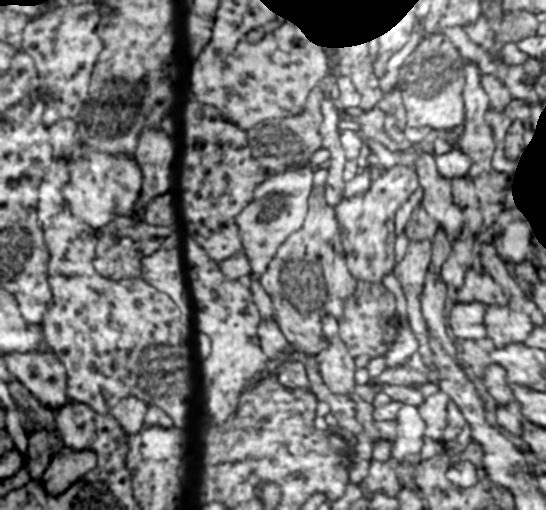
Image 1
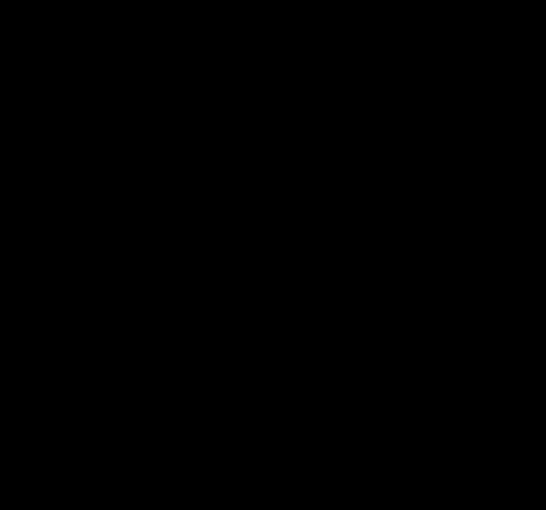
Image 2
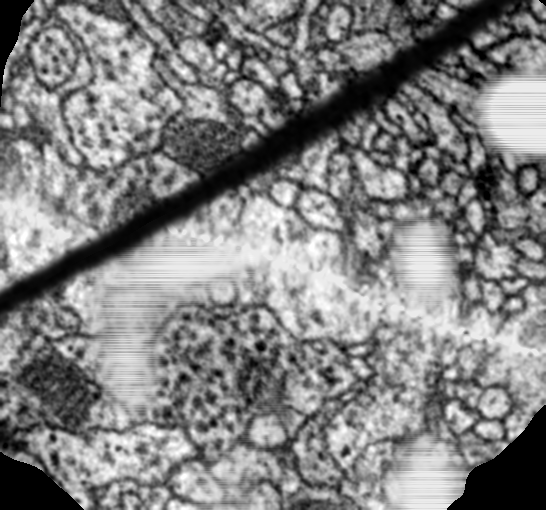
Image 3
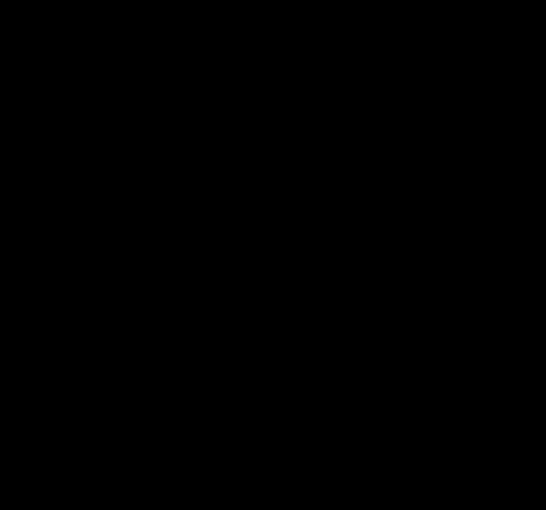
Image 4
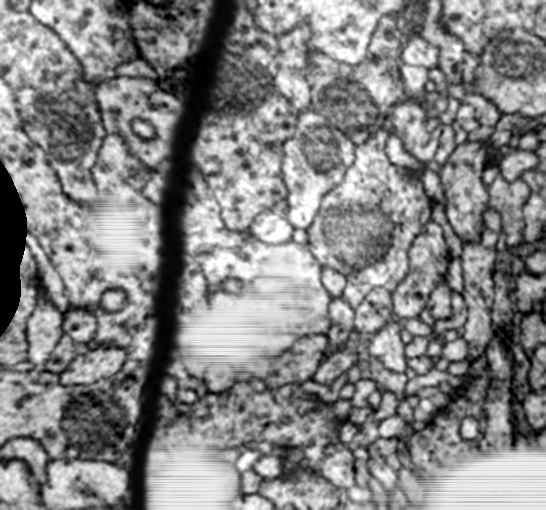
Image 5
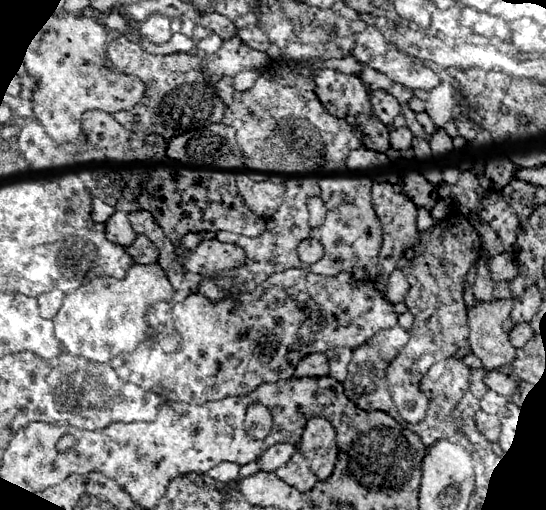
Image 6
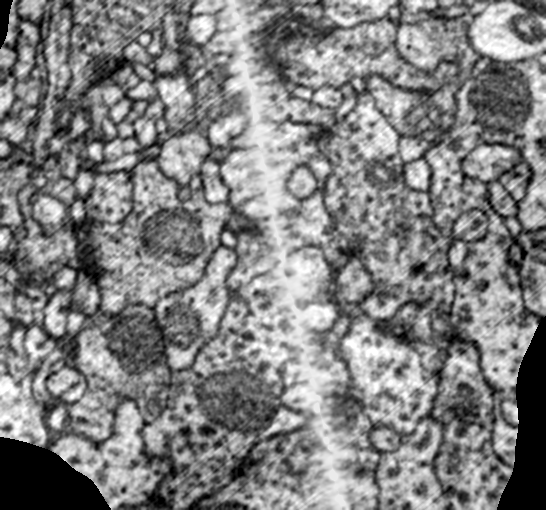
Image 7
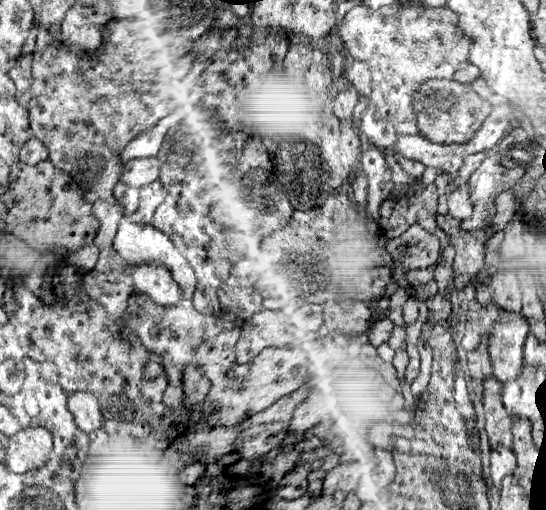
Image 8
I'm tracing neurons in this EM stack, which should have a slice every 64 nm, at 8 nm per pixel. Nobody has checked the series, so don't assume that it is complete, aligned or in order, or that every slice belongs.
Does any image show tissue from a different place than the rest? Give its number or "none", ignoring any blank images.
none

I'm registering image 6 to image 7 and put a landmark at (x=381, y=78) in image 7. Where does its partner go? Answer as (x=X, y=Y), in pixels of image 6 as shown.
(x=410, y=339)

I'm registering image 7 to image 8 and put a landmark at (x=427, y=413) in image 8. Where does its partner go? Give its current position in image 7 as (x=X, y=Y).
(x=101, y=63)

